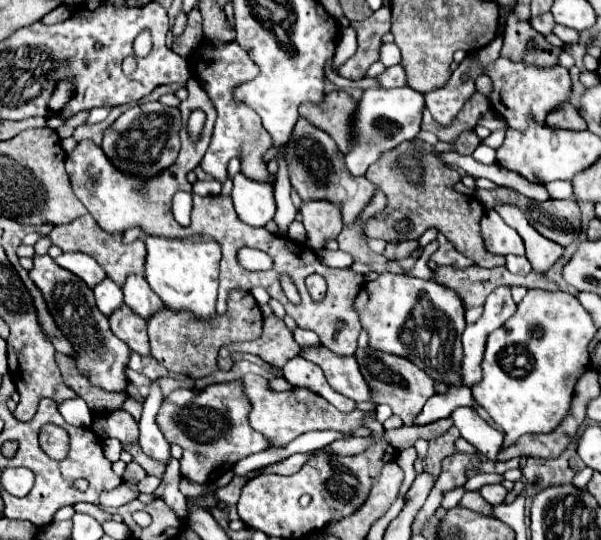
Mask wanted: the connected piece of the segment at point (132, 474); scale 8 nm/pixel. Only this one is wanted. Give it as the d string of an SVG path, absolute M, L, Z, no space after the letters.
M133 461L133 463L129 463L129 465L127 465L123 479L125 479L125 481L131 481L131 483L137 483L137 481L145 479L145 475L147 475L147 473L143 471L143 467L141 467L141 465L137 465L137 463Z

